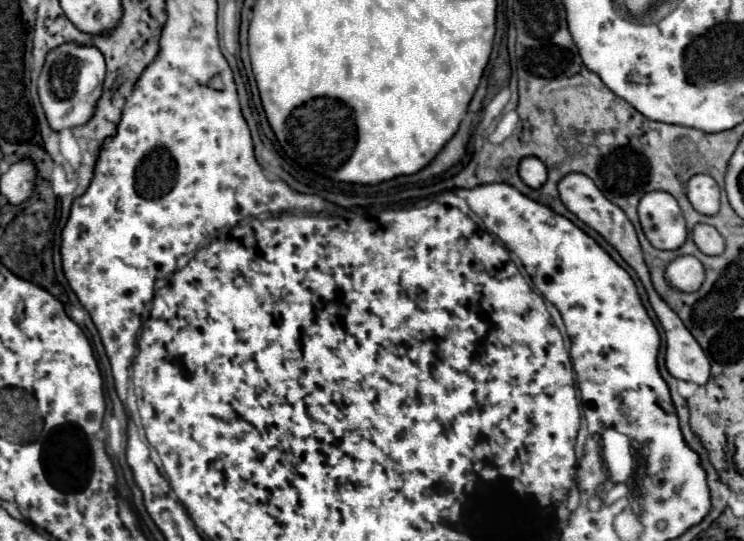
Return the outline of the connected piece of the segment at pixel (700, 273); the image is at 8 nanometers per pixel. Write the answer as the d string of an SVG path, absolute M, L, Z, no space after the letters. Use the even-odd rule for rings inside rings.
M678 256L666 268L666 280L682 292L698 292L704 284L704 266L694 256Z

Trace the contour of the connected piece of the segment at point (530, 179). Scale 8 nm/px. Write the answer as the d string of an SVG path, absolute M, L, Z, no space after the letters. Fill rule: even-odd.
M536 156L522 158L518 174L530 188L540 188L546 182L546 166Z

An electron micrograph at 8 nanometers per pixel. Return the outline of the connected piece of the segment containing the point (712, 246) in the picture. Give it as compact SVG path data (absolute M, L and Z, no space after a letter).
M696 224L692 238L694 238L696 246L700 248L700 252L704 252L708 256L720 256L720 252L724 252L724 238L718 234L718 230L714 226Z

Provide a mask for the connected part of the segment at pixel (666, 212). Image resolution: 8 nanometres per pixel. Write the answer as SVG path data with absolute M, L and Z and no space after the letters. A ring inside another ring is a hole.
M648 192L640 198L638 216L650 244L658 250L678 250L686 242L682 210L668 192Z

